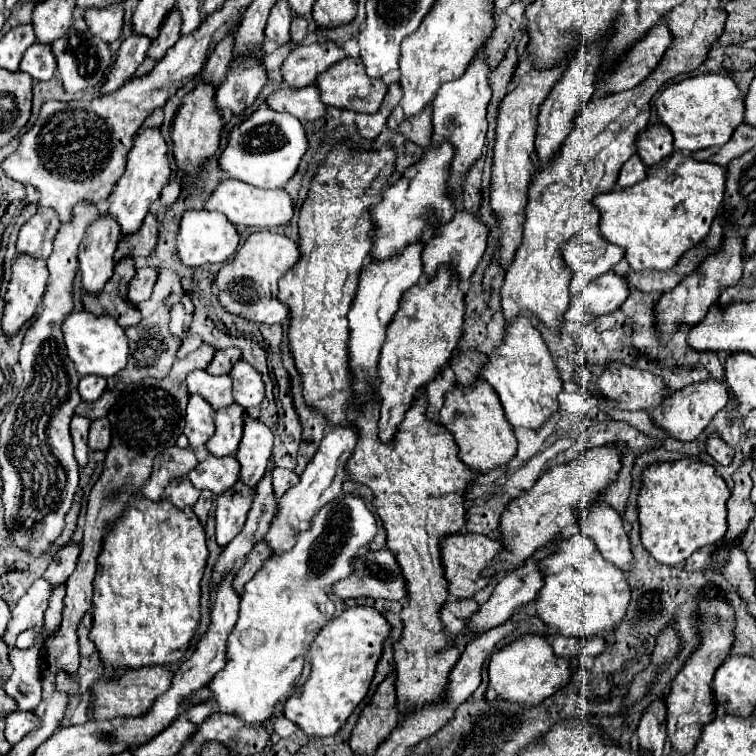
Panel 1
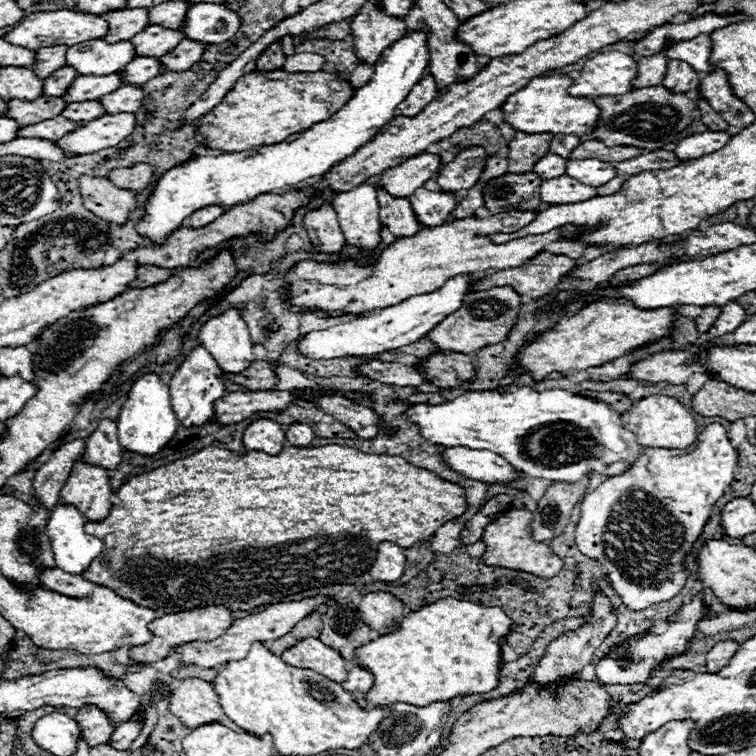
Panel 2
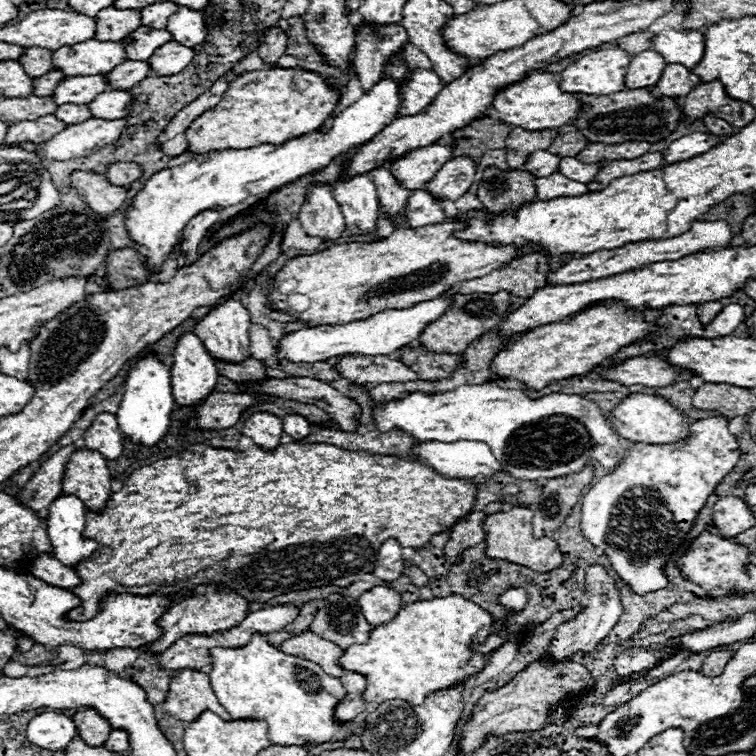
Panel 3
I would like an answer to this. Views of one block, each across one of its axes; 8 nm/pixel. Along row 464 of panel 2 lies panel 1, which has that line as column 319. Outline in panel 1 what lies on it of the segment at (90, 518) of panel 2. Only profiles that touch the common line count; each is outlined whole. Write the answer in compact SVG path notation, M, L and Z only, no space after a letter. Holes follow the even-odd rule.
M344 58L338 64L330 66L326 72L322 72L316 78L316 88L320 90L320 100L326 106L364 112L364 114L374 114L380 108L386 94L386 84L382 80L370 80L362 72L362 62L358 58Z

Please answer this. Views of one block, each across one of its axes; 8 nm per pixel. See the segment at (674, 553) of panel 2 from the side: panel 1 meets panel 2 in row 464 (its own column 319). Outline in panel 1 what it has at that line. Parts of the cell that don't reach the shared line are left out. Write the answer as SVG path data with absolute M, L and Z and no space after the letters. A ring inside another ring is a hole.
M352 606L344 610L340 616L328 620L308 648L304 660L304 674L296 684L296 694L292 694L284 702L282 714L308 736L334 736L340 730L340 726L346 722L346 718L352 714L352 710L364 700L368 686L374 678L378 658L382 654L382 642L388 638L388 634L390 634L390 624L372 606Z

